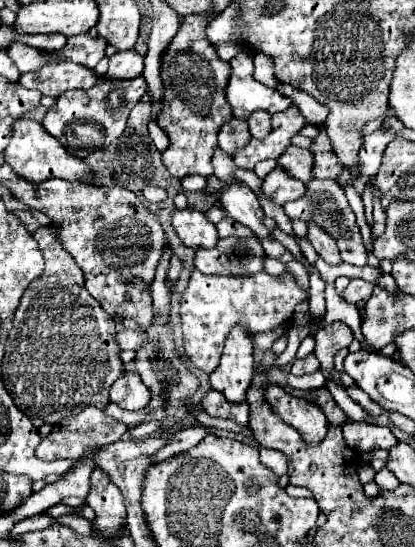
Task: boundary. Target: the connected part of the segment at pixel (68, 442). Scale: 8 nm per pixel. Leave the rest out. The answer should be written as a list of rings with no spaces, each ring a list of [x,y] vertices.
[[[87,406],[79,414],[65,418],[59,424],[55,424],[51,434],[39,442],[35,454],[45,462],[53,462],[53,460],[59,460],[59,458],[79,458],[79,454],[83,454],[83,450],[87,446],[93,446],[93,444],[105,446],[105,444],[117,442],[125,434],[125,430],[127,430],[125,424],[121,424],[115,418],[107,416],[103,410]]]

